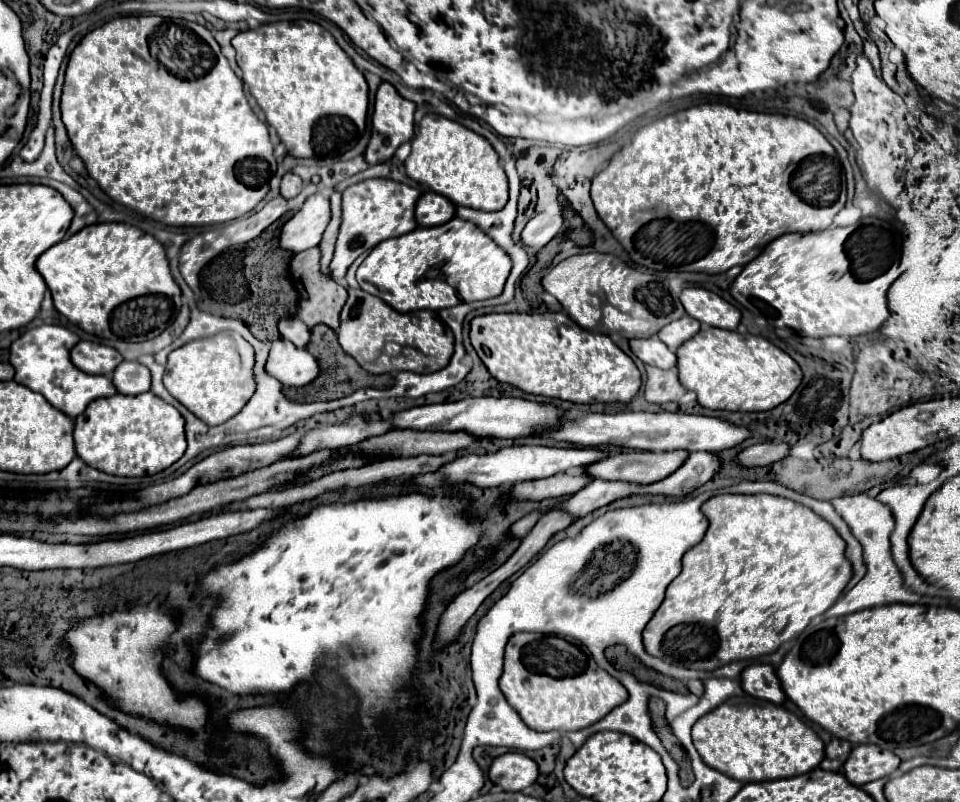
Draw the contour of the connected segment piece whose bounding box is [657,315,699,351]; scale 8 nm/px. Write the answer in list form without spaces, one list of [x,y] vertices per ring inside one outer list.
[[[683,315],[681,319],[665,325],[657,335],[671,351],[675,351],[679,345],[685,343],[685,339],[691,339],[697,331],[699,331],[699,323],[693,321],[693,317]]]

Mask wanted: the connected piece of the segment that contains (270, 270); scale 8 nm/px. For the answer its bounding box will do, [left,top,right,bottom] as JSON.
[197,217,299,341]

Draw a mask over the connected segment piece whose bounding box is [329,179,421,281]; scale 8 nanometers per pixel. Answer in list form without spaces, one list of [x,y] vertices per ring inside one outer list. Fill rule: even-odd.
[[[367,179],[355,183],[343,191],[343,217],[341,229],[335,243],[335,253],[329,263],[329,273],[335,281],[343,281],[349,265],[365,251],[371,251],[385,239],[405,235],[417,227],[415,223],[415,203],[421,191],[397,183],[393,179]]]

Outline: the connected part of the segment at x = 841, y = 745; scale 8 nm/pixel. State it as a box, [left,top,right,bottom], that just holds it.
[819,739,851,771]

